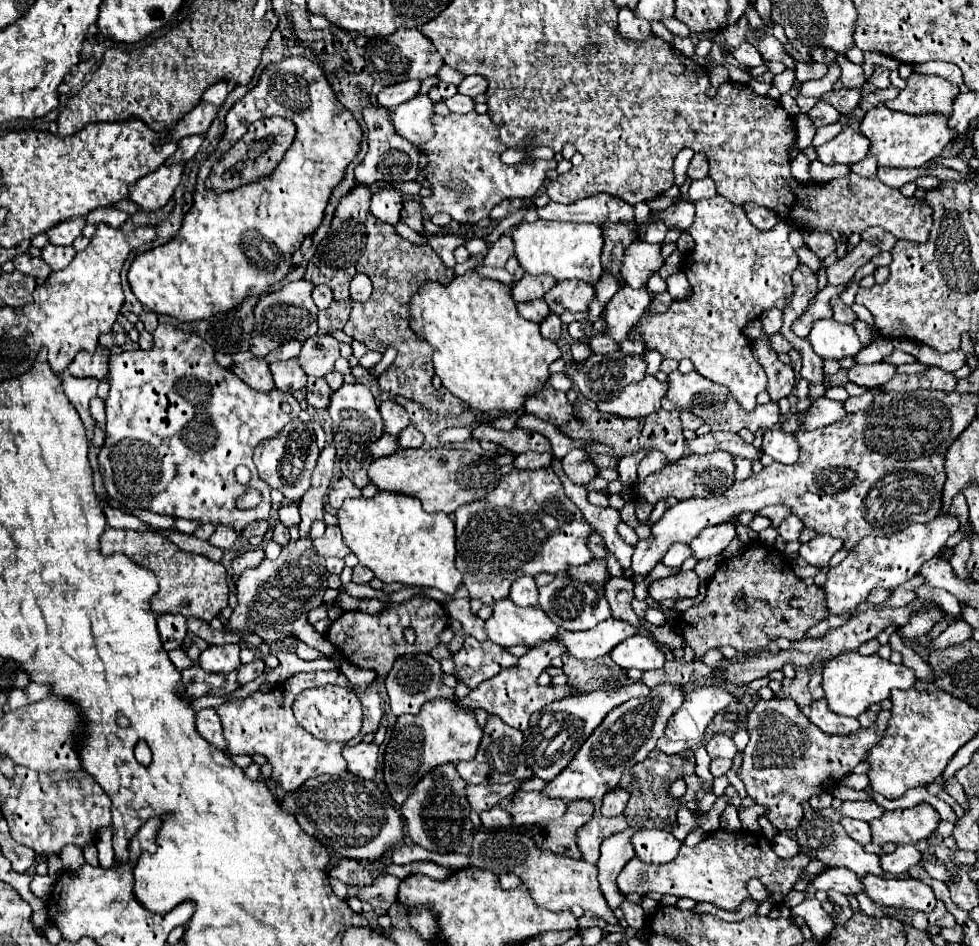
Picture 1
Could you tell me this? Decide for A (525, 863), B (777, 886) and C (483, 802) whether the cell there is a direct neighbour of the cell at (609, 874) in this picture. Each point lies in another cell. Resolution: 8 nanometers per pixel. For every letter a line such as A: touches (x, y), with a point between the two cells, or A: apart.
A: touches (600, 889)
B: touches (619, 873)
C: apart

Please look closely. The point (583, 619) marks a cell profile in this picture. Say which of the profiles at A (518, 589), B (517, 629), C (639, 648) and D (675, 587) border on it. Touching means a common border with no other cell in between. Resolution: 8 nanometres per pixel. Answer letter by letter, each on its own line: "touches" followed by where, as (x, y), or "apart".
A: touches (537, 597)
B: touches (549, 617)
C: apart
D: apart

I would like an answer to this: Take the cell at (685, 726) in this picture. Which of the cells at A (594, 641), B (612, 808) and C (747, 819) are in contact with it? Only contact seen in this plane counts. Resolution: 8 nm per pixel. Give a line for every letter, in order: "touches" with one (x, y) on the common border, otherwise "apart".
A: apart
B: apart
C: apart

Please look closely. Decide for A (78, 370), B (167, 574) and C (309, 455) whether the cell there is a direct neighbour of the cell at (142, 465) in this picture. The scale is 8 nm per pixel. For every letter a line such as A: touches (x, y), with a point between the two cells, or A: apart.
A: touches (108, 366)
B: apart
C: touches (260, 443)

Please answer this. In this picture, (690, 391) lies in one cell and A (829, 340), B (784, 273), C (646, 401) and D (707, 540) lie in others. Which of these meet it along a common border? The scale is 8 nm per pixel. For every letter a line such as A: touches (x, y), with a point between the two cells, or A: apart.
A: apart
B: touches (728, 391)
C: touches (667, 389)
D: apart

